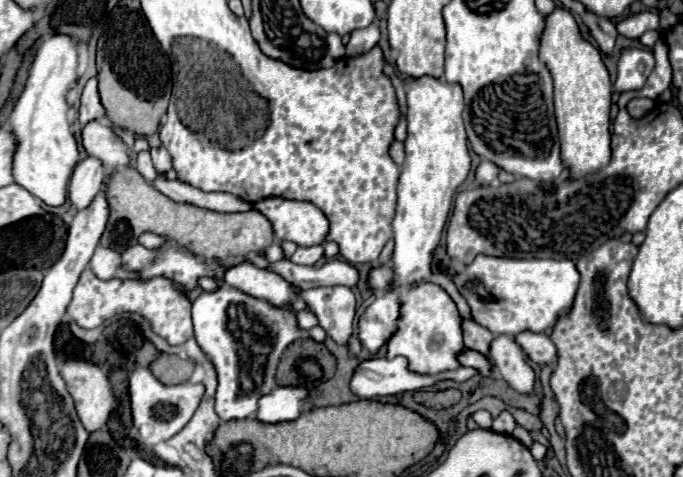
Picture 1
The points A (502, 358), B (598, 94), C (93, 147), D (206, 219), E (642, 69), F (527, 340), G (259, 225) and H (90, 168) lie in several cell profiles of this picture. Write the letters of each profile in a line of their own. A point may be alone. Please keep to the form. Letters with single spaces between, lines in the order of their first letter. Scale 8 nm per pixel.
A
B
C
D G
E
F
H

